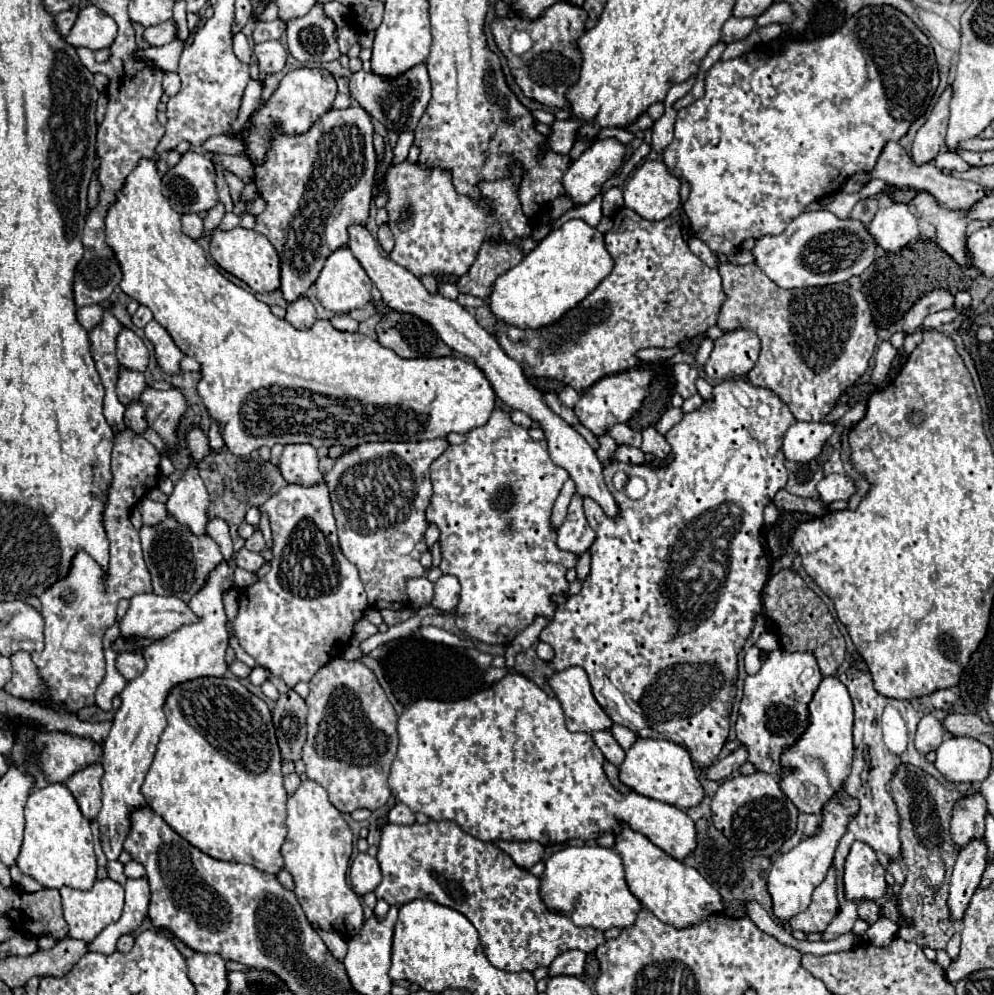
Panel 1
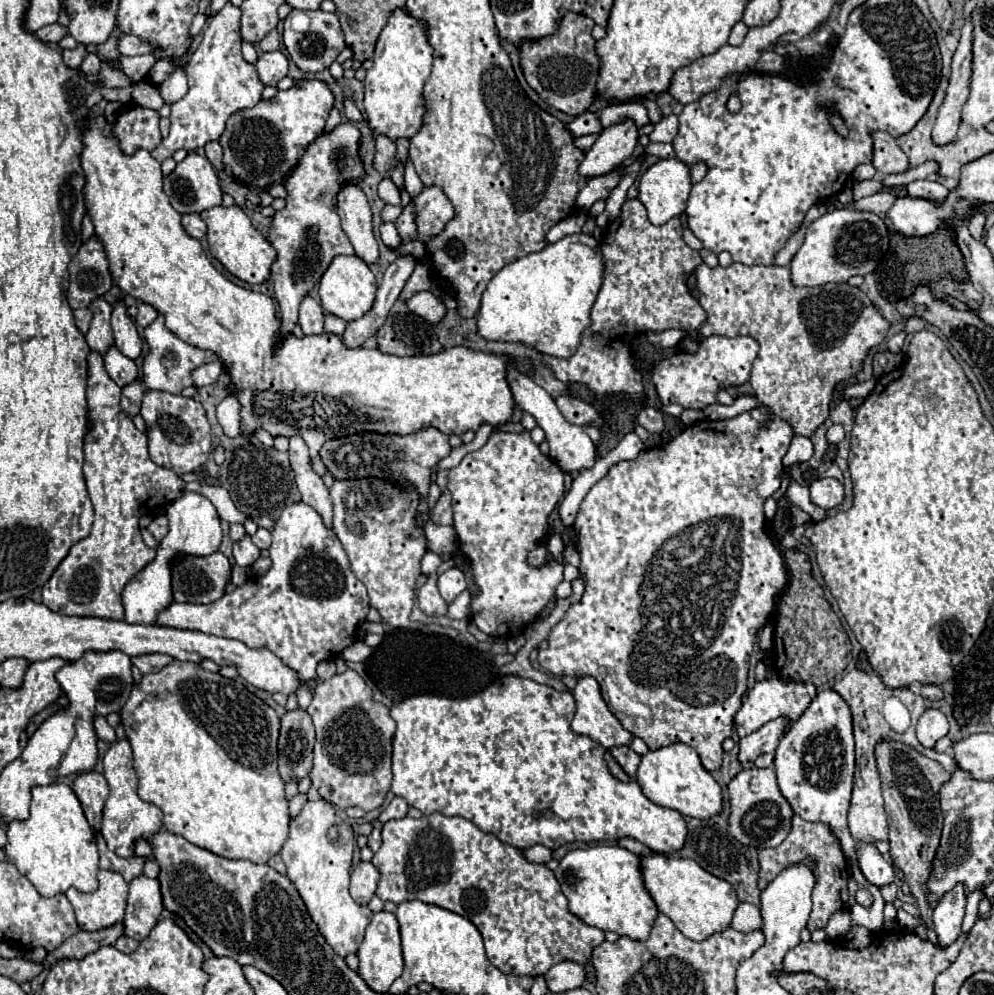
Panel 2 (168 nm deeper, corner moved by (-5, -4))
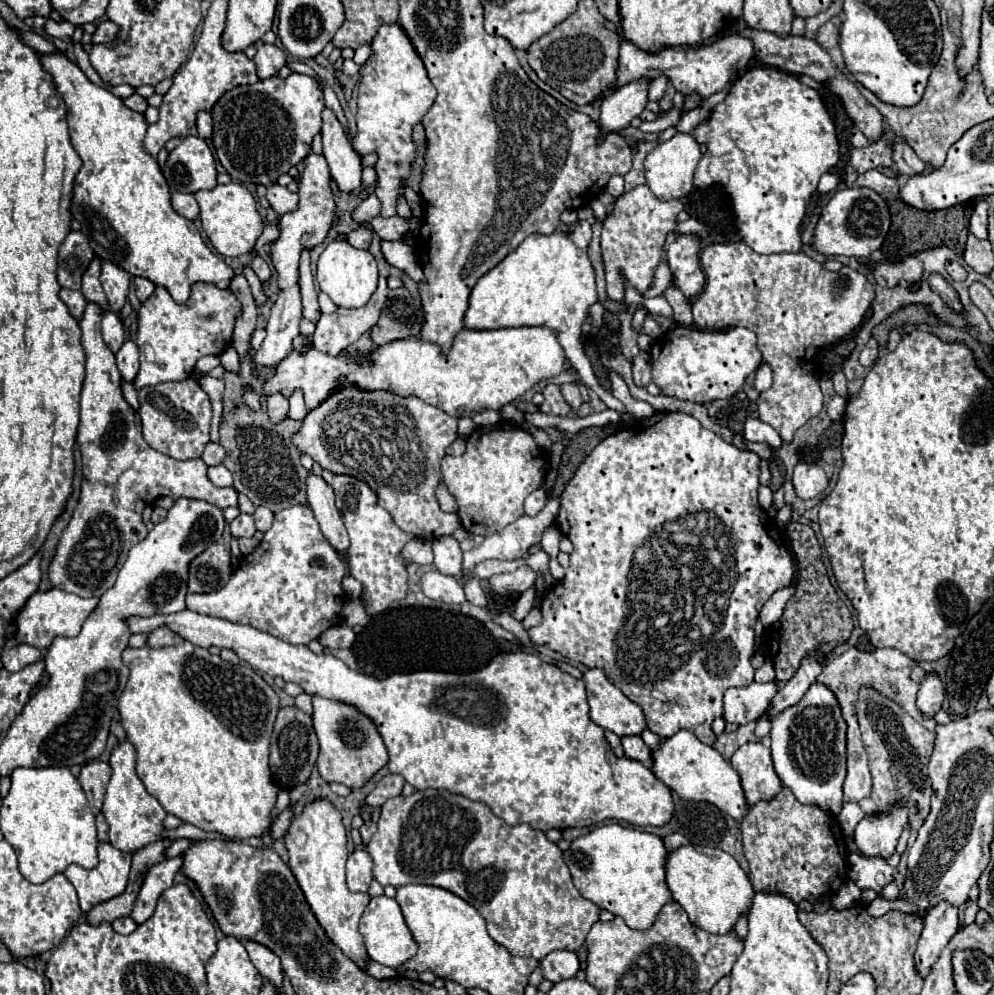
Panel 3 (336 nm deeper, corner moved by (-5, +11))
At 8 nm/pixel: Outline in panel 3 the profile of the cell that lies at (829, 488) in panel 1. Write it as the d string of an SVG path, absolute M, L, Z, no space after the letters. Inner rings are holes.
M798 463L792 473L792 485L796 497L812 499L828 487L828 477L816 463Z

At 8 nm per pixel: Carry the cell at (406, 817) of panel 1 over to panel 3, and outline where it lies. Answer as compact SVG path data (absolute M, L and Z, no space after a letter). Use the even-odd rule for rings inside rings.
M388 773L386 777L382 777L382 779L378 781L378 785L374 787L374 791L366 795L364 803L366 803L366 805L384 805L388 799L400 795L402 787L404 787L404 777Z

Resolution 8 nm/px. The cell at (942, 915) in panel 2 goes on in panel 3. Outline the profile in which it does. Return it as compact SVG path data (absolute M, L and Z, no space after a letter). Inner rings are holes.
M942 901L940 905L934 905L928 911L914 953L914 963L920 977L926 977L930 973L930 967L936 963L942 949L948 945L956 931L958 931L958 907Z

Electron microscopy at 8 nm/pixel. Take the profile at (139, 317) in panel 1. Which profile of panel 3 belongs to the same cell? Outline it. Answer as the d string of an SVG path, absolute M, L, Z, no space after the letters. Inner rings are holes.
M136 277L134 285L136 285L136 297L140 299L140 303L144 303L152 295L152 291L154 291L154 283L144 279L144 277Z

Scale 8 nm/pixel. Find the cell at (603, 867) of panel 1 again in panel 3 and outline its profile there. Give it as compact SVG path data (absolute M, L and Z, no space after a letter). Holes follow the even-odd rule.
M606 823L578 839L572 841L570 849L564 851L564 861L570 867L576 889L600 909L606 909L614 915L620 915L632 929L650 929L656 921L660 909L672 901L672 891L666 883L666 861L670 851L664 845L664 837L632 827L622 827L618 823Z

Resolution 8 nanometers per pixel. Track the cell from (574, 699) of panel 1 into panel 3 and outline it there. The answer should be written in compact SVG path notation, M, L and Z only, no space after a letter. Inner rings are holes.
M588 669L584 673L588 691L590 717L596 725L624 735L642 735L646 729L646 717L638 703L630 701L616 685L612 685L602 669Z

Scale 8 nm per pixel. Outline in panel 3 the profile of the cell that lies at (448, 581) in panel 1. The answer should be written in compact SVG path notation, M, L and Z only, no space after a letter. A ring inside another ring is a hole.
M442 535L432 541L434 565L444 575L458 575L462 569L462 549L452 535Z

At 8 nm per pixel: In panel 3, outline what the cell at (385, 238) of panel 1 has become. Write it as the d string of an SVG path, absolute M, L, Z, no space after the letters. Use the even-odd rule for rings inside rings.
M398 23L380 27L372 41L372 55L362 65L360 87L358 87L358 113L356 113L356 135L350 139L352 149L364 157L376 153L376 189L374 195L382 203L382 217L396 215L398 197L404 195L404 181L410 177L412 163L416 159L416 143L412 139L412 127L422 121L424 113L432 107L436 89L428 81L424 63L416 57L412 43L404 37Z

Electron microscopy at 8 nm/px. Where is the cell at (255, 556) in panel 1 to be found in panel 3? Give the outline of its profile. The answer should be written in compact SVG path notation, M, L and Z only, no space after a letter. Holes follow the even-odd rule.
M240 513L232 523L230 523L230 531L234 537L252 537L256 533L256 527L254 527L254 519L252 515L246 515L246 513Z

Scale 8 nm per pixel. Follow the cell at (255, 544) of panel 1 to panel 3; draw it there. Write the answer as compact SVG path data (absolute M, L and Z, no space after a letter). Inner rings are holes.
M256 507L256 511L254 511L254 521L256 521L256 529L258 531L268 531L270 527L272 527L272 521L274 521L274 513L270 511L270 509L266 509L266 507Z

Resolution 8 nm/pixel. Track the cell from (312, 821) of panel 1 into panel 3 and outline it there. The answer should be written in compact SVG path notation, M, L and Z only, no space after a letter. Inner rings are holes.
M324 799L308 803L302 815L292 821L286 833L286 847L290 853L288 865L320 927L346 957L350 957L360 969L366 969L368 961L364 959L368 957L368 953L362 935L358 931L358 921L370 897L366 893L352 893L346 887L344 865L348 859L348 849L346 849L346 829L342 825L340 811Z

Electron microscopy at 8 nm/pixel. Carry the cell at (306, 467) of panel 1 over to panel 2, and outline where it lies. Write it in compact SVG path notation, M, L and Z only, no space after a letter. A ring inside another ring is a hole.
M294 436L290 440L288 454L290 454L290 466L296 478L296 486L302 494L302 502L316 508L324 518L324 522L328 524L328 528L332 528L332 502L330 502L328 488L324 486L322 478L314 472L310 464L312 458L308 446L304 444L304 440L300 440L300 436Z

